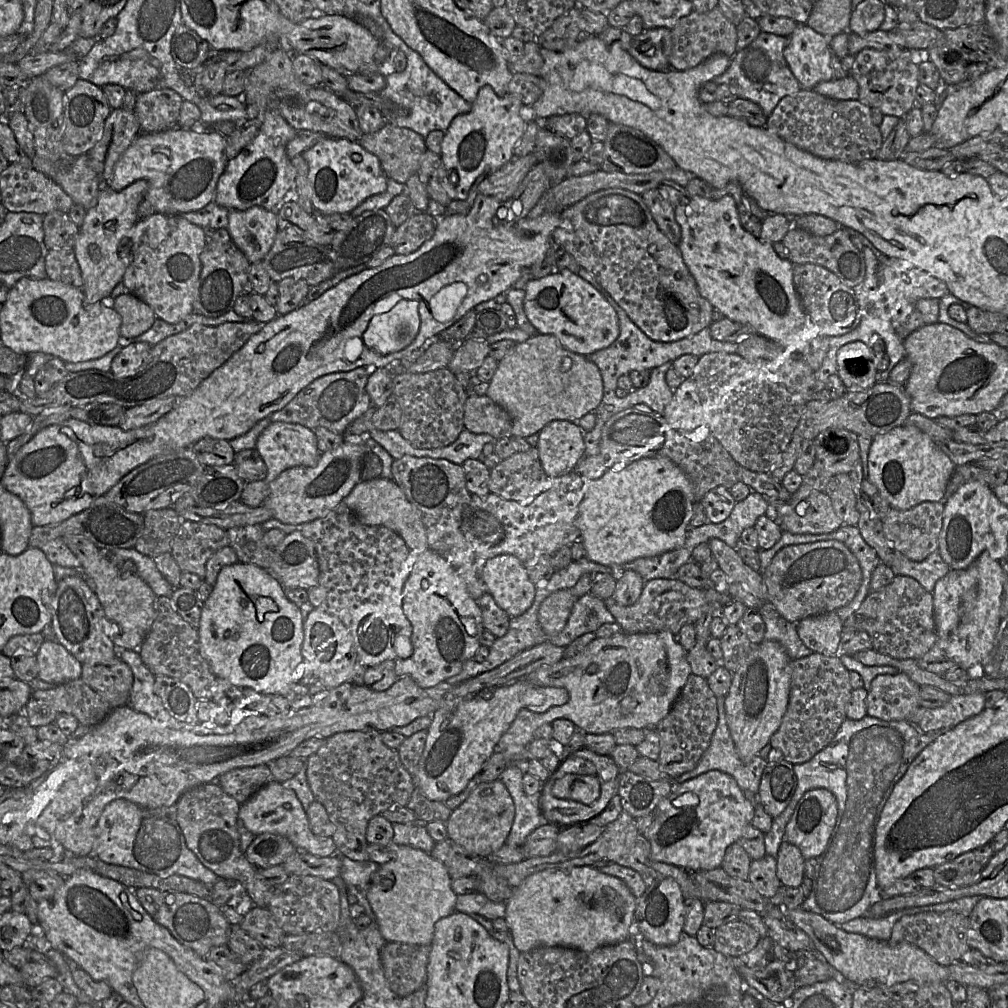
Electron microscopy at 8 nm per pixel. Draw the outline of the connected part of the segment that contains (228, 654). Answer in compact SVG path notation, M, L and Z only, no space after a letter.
M238 562L220 570L212 592L203 604L197 631L201 653L216 677L240 688L285 696L289 692L294 669L304 661L301 654L303 625L300 607L288 599L285 588L277 579L260 567Z

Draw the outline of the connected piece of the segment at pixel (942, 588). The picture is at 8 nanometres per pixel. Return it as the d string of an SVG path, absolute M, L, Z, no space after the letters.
M984 551L968 568L950 570L936 582L932 592L938 641L959 667L969 670L981 666L995 646L1003 593L1004 573L999 561Z

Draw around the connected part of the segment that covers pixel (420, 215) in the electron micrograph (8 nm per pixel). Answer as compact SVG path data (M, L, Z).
M416 211L403 224L396 228L392 247L395 254L407 255L421 247L430 240L438 225L438 219L428 212Z

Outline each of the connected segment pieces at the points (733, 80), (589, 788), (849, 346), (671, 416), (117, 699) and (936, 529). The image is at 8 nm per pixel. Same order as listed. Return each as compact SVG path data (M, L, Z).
M761 31L752 43L736 51L728 69L712 81L727 85L737 98L757 103L769 117L782 98L803 89L784 58L787 44L788 37Z
M566 774L557 779L552 787L556 798L591 804L600 796L601 788L597 775Z
M859 340L845 343L837 350L836 371L847 390L872 385L880 373L874 366L872 348Z
M685 379L676 389L673 399L665 409L664 418L672 427L683 432L692 432L706 425L695 380Z
M120 657L115 658L110 665L82 664L81 678L113 709L128 705L133 673Z
M925 501L908 510L890 508L881 520L885 538L891 547L912 561L921 562L939 550L939 536L943 526L943 501Z

